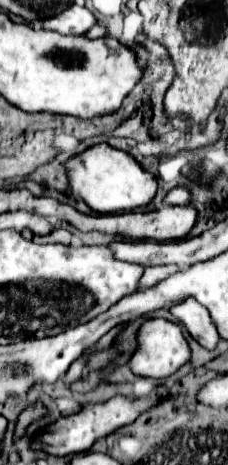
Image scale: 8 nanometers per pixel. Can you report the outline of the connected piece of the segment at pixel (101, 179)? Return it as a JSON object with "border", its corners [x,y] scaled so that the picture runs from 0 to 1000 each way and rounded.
{"border":[[[465,308],[395,316],[360,333],[333,333],[298,346],[298,381],[307,411],[351,419],[368,437],[439,462],[482,458],[553,458],[605,445],[640,445],[693,411],[693,385],[658,368],[640,368],[579,333],[491,320]]]}

